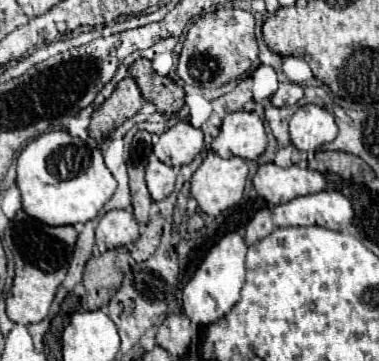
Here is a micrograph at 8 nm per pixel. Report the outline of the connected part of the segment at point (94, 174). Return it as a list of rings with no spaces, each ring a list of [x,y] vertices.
[[[54,130],[32,140],[18,156],[18,190],[28,216],[48,224],[64,226],[88,222],[116,192],[116,180],[104,164],[102,152],[64,130]]]

